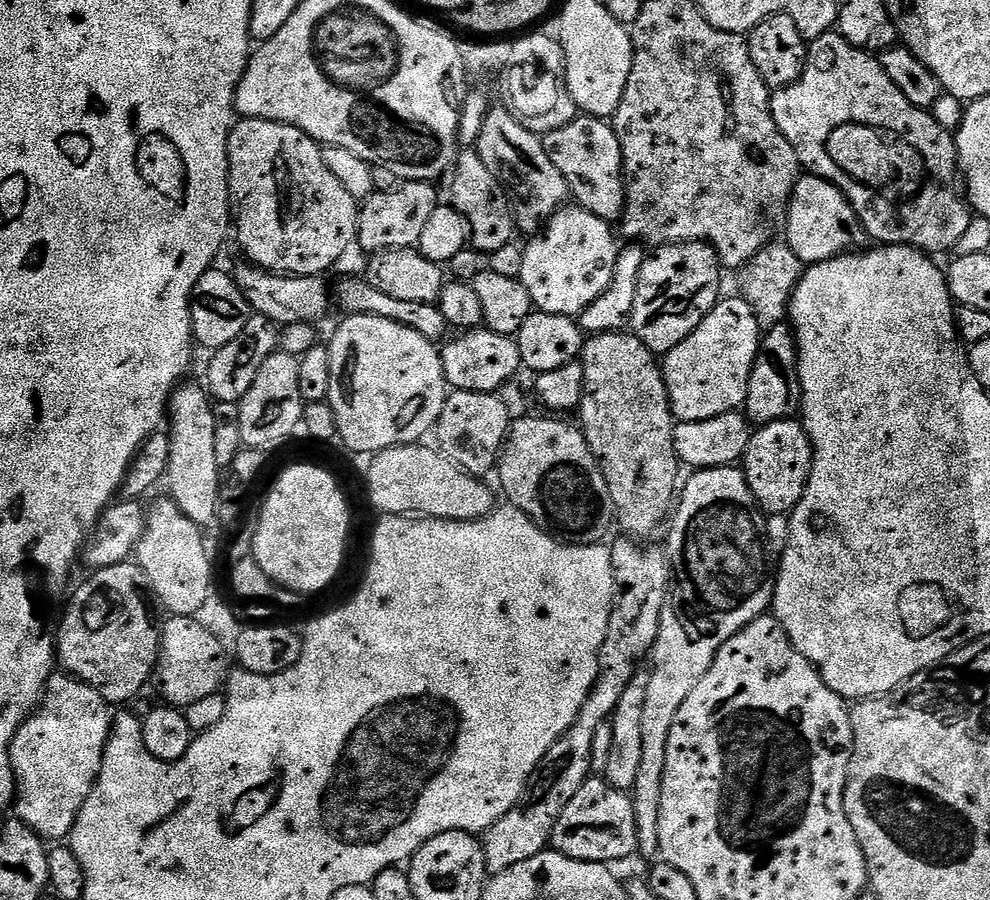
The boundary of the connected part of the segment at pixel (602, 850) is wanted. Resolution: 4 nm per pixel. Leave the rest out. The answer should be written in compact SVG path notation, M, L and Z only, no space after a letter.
M589 778L570 798L566 810L554 824L551 851L578 862L615 865L615 860L636 856L638 852L638 821L634 818L634 802L629 793L610 786L603 778Z

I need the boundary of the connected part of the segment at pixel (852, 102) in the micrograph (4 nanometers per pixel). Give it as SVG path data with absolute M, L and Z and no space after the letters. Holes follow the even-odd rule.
M835 30L827 32L822 38L809 43L806 66L798 82L775 89L771 98L774 122L778 130L782 130L786 142L794 146L794 154L798 154L801 165L811 175L828 180L851 202L865 233L871 239L872 236L876 239L873 241L881 245L905 244L906 247L918 248L925 254L951 253L955 249L974 216L958 187L956 142L953 133L938 126L931 111L911 104L906 94L902 94L902 90L898 90L898 86L894 86L894 82L886 78L886 70L882 70L875 55L848 44L846 38L842 38ZM870 122L884 124L870 138L870 144L862 150L870 154L870 160L876 160L878 174L866 174L852 182L848 178L842 178L842 172L838 168L832 168L832 162L828 160L828 156L824 156L824 144L840 142L844 146L850 146L854 142L854 128L866 128Z

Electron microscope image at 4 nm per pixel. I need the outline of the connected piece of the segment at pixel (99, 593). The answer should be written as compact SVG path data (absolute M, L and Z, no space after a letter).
M125 562L123 564L115 564L109 568L102 568L91 573L92 577L77 590L72 596L72 601L68 604L68 609L64 612L64 621L61 622L60 628L58 624L58 631L55 633L56 638L56 655L58 657L58 664L65 673L69 676L76 677L83 683L88 683L98 690L108 703L112 706L124 706L127 700L132 700L140 691L144 688L144 683L147 680L151 681L153 679L154 673L156 671L156 659L160 656L160 633L161 629L158 627L158 620L152 617L152 608L148 603L153 603L154 593L148 584L148 579L146 574L140 569L140 565L135 562Z

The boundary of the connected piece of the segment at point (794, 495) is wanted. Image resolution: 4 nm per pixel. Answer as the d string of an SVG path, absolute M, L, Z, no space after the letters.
M793 418L759 425L752 433L750 446L746 446L742 467L746 482L765 513L791 513L804 497L812 469L812 443L803 423Z

